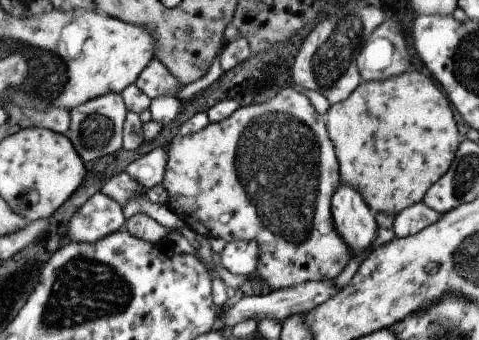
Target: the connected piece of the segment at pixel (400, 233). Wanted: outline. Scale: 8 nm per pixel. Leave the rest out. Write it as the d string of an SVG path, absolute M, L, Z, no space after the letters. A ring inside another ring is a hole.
M421 202L404 208L393 216L390 228L395 237L406 237L433 224L440 216Z

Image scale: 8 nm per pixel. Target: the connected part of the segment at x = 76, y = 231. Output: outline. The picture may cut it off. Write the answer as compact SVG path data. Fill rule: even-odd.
M100 190L92 194L68 220L68 226L65 227L68 238L72 236L75 242L95 242L102 239L103 236L110 235L119 229L124 230L124 216L122 206L118 202L111 200L111 197L105 196Z

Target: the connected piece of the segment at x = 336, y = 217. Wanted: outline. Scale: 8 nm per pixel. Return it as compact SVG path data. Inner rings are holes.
M339 184L330 198L330 215L351 257L359 256L375 240L378 226L374 214L353 188Z

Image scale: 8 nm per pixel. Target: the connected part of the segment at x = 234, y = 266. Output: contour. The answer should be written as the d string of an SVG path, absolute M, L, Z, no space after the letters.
M254 240L225 243L219 254L221 264L231 274L254 274L258 259L258 246Z

